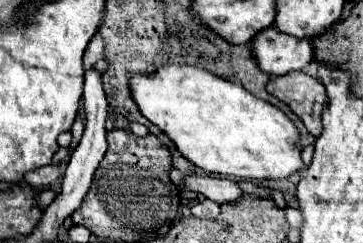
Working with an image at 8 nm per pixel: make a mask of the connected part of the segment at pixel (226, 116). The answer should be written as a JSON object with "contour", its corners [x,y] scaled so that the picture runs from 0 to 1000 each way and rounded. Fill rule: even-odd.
{"contour":[[[466,267],[421,309],[372,309],[361,325],[361,374],[388,465],[466,556],[510,654],[570,712],[658,737],[791,737],[807,712],[840,704],[824,531],[813,506],[758,432],[691,391],[664,342],[620,333],[548,276]]]}

